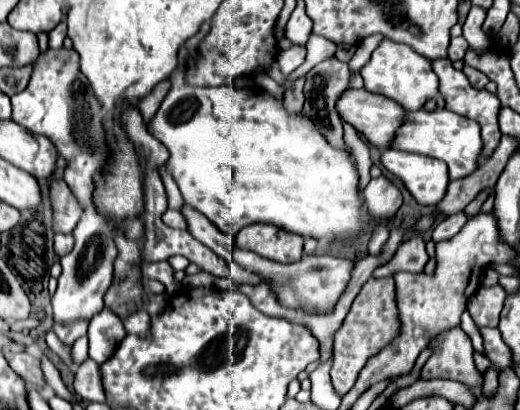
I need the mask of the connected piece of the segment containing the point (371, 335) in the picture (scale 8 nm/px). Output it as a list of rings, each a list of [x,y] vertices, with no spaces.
[[[369,278],[357,298],[351,304],[351,310],[347,318],[343,320],[341,328],[335,332],[335,344],[333,344],[333,368],[331,368],[331,382],[337,394],[347,394],[361,368],[369,358],[379,354],[395,336],[399,336],[401,320],[399,320],[399,308],[395,300],[395,280],[393,278]]]

